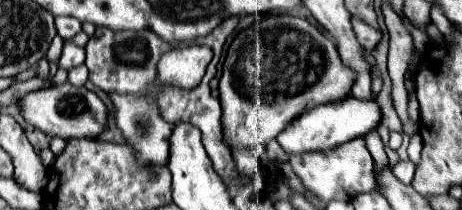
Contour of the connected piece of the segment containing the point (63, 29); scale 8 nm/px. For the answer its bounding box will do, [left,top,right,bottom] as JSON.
[56,17,82,41]

